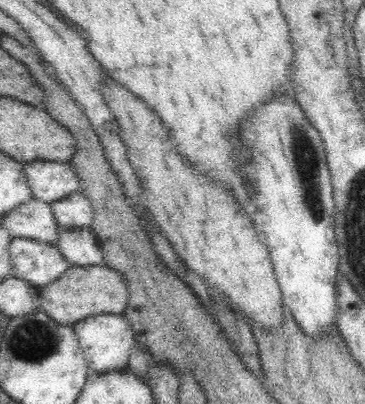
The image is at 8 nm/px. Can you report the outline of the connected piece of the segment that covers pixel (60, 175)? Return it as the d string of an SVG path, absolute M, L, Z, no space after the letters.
M23 162L23 172L33 197L49 204L79 191L80 180L69 162Z

